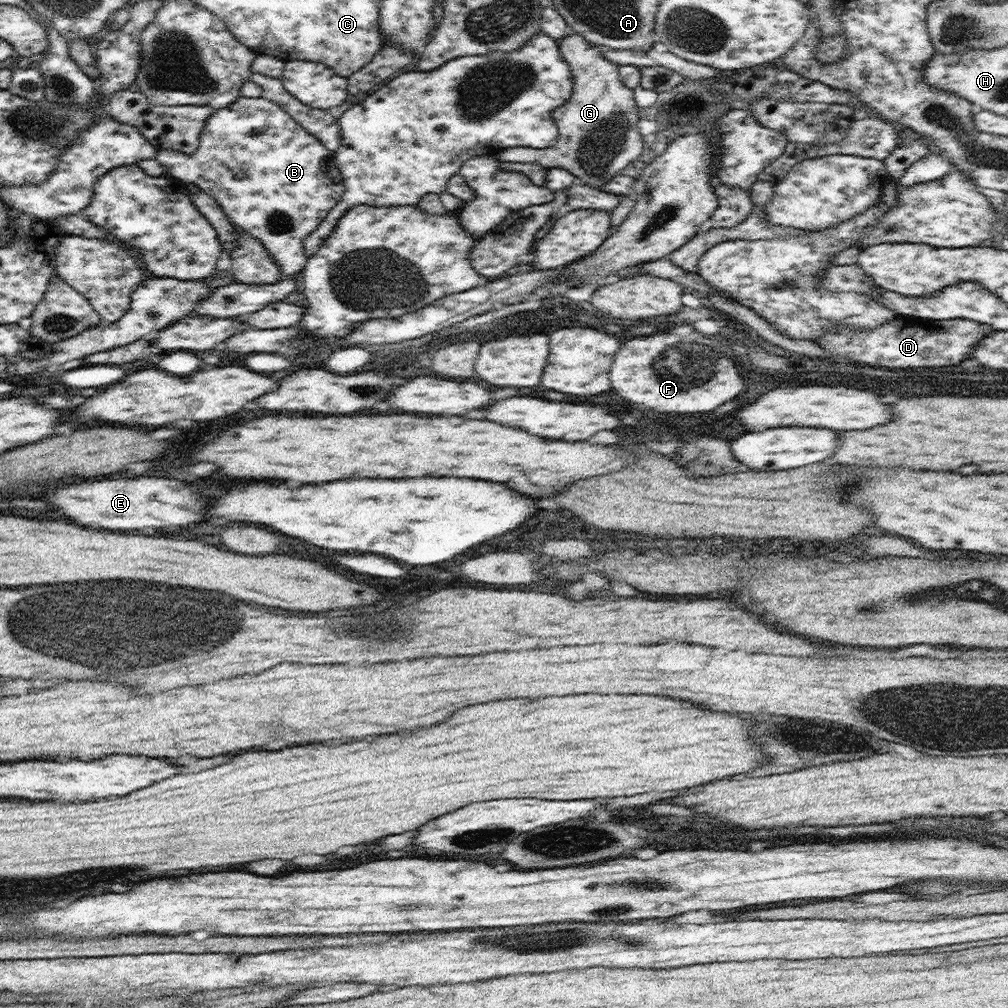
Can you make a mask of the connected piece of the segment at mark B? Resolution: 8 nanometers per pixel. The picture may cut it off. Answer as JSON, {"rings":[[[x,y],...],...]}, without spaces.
{"rings":[[[240,95],[226,108],[215,110],[204,124],[198,149],[194,153],[186,155],[176,149],[159,149],[155,157],[173,179],[198,186],[216,200],[221,211],[236,227],[262,241],[267,252],[278,263],[284,278],[300,273],[305,267],[308,257],[304,238],[318,228],[344,195],[344,180],[340,170],[334,169],[330,150],[292,119],[279,104],[264,97]]]}

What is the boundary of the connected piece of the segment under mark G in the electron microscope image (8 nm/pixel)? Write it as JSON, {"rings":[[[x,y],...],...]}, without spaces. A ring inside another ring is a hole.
{"rings":[[[581,34],[568,35],[558,44],[572,73],[573,90],[570,98],[553,113],[559,130],[555,144],[548,148],[513,146],[495,156],[502,161],[561,168],[574,174],[580,184],[601,189],[645,152],[644,137],[637,128],[640,118],[634,91],[620,80],[620,65],[606,59],[602,48],[588,43]]]}

